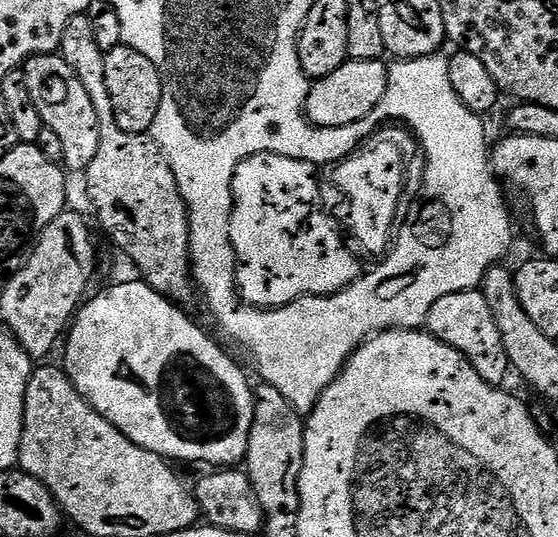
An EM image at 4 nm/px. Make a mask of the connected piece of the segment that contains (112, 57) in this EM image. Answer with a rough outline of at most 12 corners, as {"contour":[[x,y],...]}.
{"contour":[[129,44],[104,53],[121,133],[151,133],[164,78]]}

